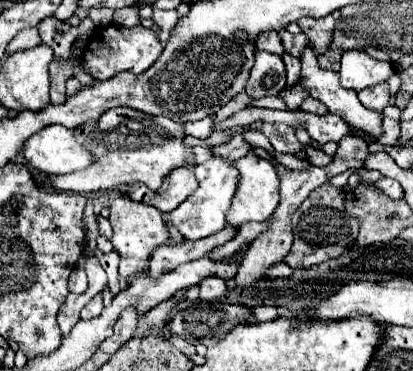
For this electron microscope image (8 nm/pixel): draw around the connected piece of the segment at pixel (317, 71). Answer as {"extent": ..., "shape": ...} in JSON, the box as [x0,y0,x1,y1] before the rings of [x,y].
{"extent":[301,47,383,143],"shape":[[[311,47],[305,49],[305,53],[301,55],[301,63],[303,63],[303,73],[301,73],[301,77],[303,77],[303,87],[309,89],[311,97],[323,101],[325,107],[327,107],[331,113],[339,115],[339,117],[341,117],[355,133],[359,133],[361,137],[363,137],[363,135],[369,135],[369,137],[371,137],[369,143],[377,141],[377,139],[383,135],[383,127],[381,127],[383,115],[381,115],[381,113],[375,113],[375,111],[371,111],[371,109],[367,109],[367,107],[363,107],[361,101],[357,99],[357,93],[355,93],[355,91],[343,89],[341,83],[339,83],[339,73],[335,73],[335,71],[321,71],[321,67],[317,65],[317,55],[315,55],[315,51],[313,51]]]}

